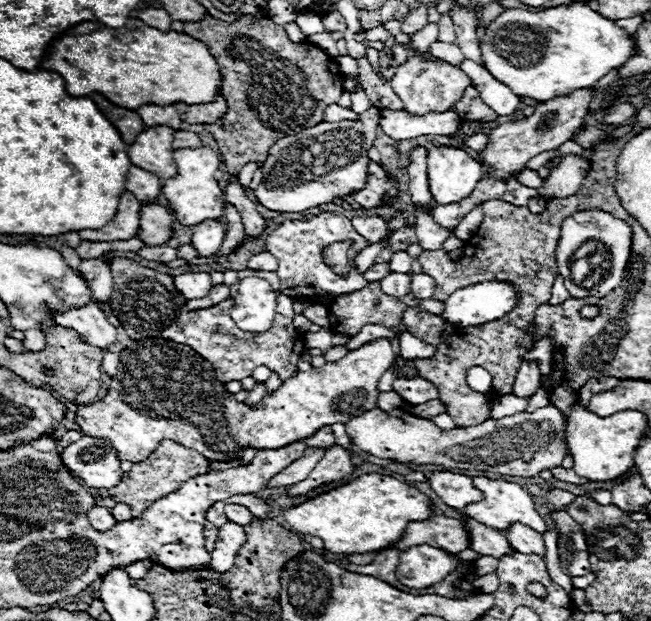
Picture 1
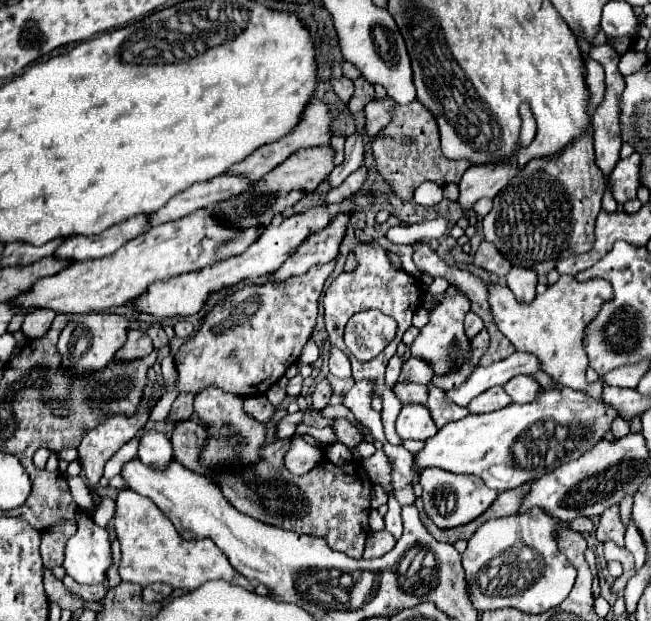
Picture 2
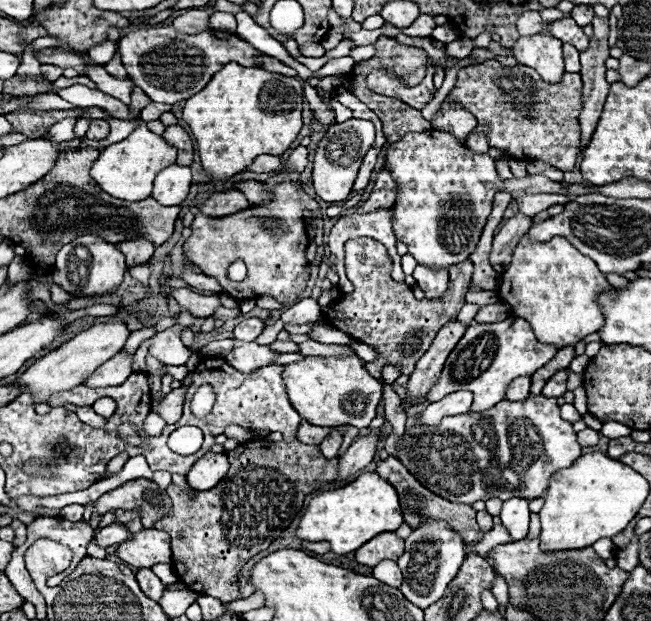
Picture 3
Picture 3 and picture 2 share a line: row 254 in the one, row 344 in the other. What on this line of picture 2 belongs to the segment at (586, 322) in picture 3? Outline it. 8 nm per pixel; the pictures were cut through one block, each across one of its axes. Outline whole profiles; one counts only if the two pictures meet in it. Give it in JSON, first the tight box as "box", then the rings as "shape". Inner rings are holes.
{"box":[486,276,614,398],"shape":[[[560,276],[556,284],[548,286],[548,290],[536,296],[530,304],[518,302],[506,284],[488,282],[486,288],[494,324],[514,344],[518,352],[534,354],[540,362],[540,370],[546,372],[556,384],[582,391],[593,398],[602,397],[601,381],[586,382],[588,356],[584,350],[584,340],[586,326],[598,316],[602,304],[612,300],[614,296],[610,282],[602,278],[578,282],[574,276]]]}

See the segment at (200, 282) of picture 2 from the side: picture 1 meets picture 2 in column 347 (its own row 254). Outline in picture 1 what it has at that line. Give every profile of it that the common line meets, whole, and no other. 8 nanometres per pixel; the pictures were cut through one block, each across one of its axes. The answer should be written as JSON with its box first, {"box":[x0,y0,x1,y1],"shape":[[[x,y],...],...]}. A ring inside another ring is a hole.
{"box":[192,220,226,256],"shape":[[[218,220],[200,222],[192,228],[192,246],[198,250],[198,256],[212,256],[220,250],[226,236],[226,228]]]}

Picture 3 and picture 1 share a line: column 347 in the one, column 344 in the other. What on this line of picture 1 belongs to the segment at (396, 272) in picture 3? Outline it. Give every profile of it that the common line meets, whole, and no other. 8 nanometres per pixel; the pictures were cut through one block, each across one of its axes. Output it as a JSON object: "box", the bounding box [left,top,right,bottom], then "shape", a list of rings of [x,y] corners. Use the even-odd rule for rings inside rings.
{"box":[266,212,370,302],"shape":[[[322,212],[322,214],[318,214],[316,218],[312,218],[308,222],[286,220],[280,228],[276,228],[266,238],[266,250],[270,254],[274,254],[276,260],[278,260],[278,276],[280,276],[282,292],[292,296],[292,298],[306,296],[306,298],[318,302],[322,298],[322,294],[346,294],[346,292],[354,292],[354,290],[364,288],[366,280],[362,278],[362,274],[356,272],[355,266],[350,267],[348,276],[342,277],[334,274],[322,258],[322,252],[328,244],[346,240],[352,240],[350,250],[352,258],[356,256],[356,252],[360,252],[364,246],[370,244],[354,230],[352,222],[340,212]]]}

